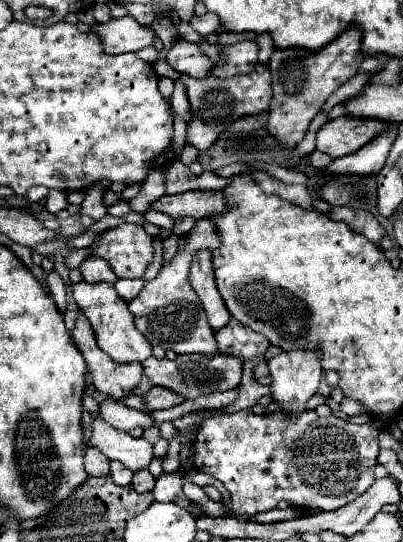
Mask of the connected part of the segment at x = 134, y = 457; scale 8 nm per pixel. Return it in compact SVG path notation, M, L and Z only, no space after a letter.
M84 396L82 406L92 416L92 436L86 442L86 448L100 450L106 458L122 462L132 472L142 470L152 462L152 444L142 438L132 438L126 432L114 430L110 424L106 424L100 416L98 400L94 400L92 396Z

